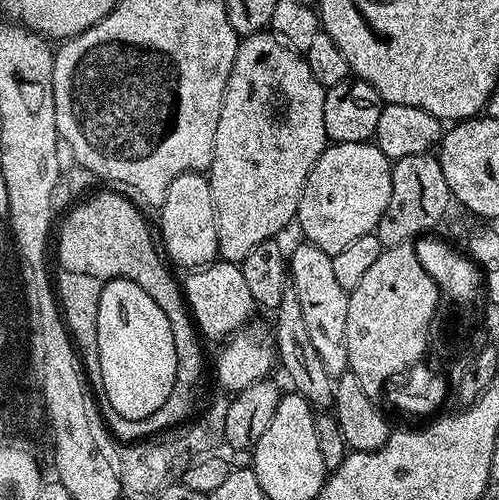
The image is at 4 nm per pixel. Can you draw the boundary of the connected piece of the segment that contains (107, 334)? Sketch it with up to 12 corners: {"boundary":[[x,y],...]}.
{"boundary":[[107,279],[98,352],[110,405],[148,418],[172,387],[169,311]]}

